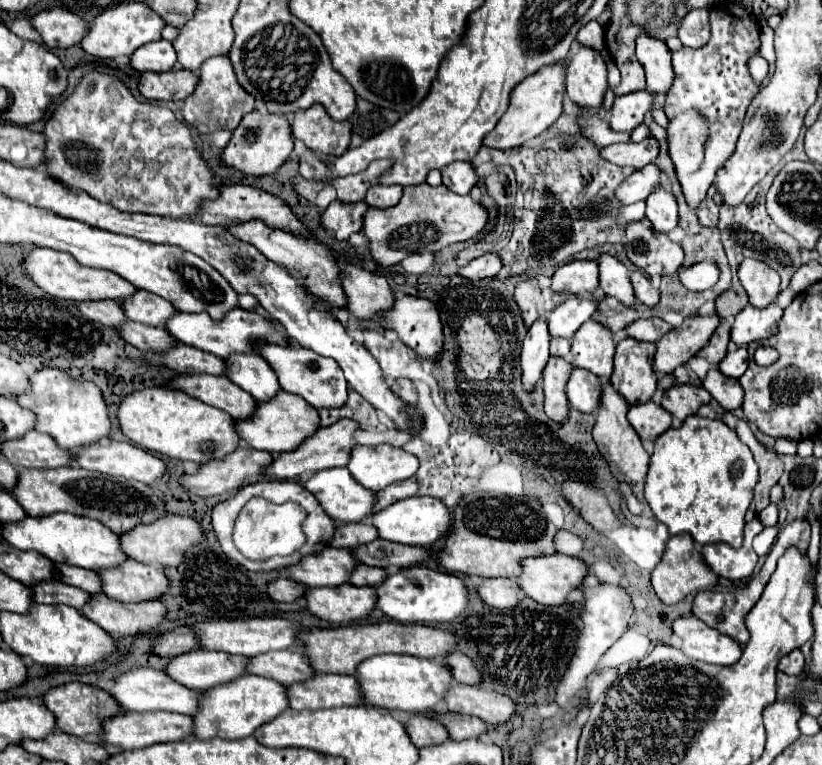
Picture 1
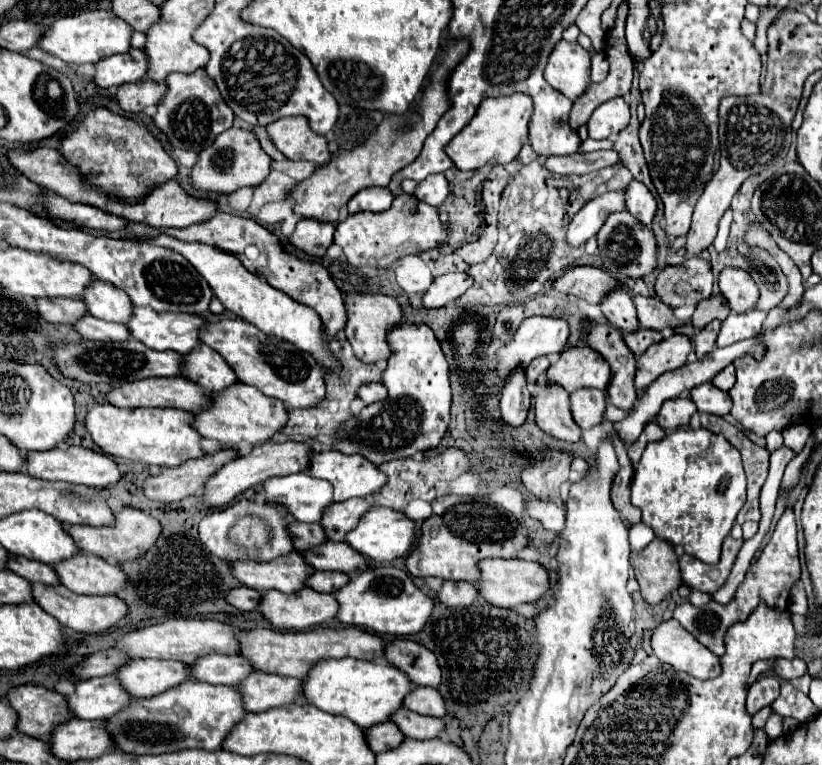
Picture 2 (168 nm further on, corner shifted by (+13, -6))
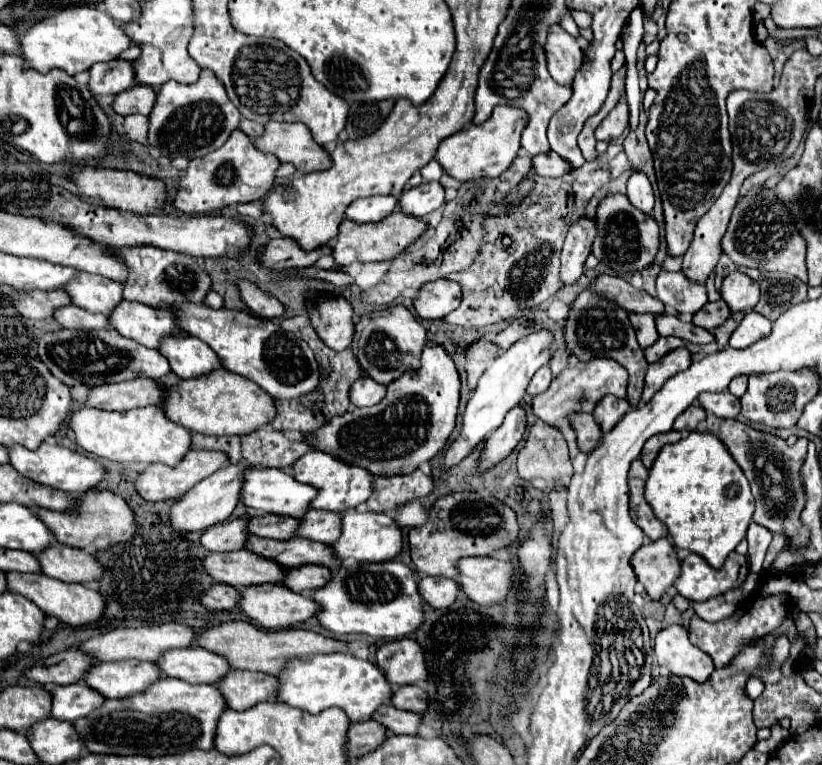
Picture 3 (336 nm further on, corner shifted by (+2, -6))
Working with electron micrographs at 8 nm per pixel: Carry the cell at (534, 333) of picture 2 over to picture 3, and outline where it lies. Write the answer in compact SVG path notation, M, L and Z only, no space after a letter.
M540 330L540 332L534 332L526 338L522 338L510 350L506 350L502 356L496 356L492 360L492 364L486 368L486 372L478 380L476 390L472 390L472 394L468 398L468 404L466 404L466 410L462 416L460 436L448 446L448 450L444 454L444 462L440 464L442 472L448 472L454 466L458 466L482 440L486 440L504 422L504 416L514 406L518 406L520 400L524 398L530 378L536 374L536 370L540 366L548 364L550 356L552 356L552 334L548 330Z

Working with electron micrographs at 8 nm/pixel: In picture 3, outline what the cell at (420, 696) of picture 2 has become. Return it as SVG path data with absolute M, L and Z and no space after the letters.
M398 686L392 690L392 706L408 712L424 712L428 706L426 694L420 686Z

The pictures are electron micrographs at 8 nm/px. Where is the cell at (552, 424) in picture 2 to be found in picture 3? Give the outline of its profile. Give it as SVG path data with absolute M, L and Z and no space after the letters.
M576 414L576 418L572 418L572 426L578 434L578 448L584 454L590 454L600 444L600 438L602 438L602 430L596 424L594 416L592 414Z

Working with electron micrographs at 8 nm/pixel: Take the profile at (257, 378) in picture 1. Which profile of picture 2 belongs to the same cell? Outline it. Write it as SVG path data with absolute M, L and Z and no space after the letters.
M201 344L193 354L185 356L185 374L189 380L203 386L205 392L217 394L239 384L235 370L227 364L221 354L211 350L209 346Z

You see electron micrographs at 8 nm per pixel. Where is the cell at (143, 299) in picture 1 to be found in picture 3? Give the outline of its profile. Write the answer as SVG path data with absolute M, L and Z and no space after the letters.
M78 272L70 282L64 284L64 290L74 306L84 308L88 312L110 314L112 306L122 300L124 286L108 278L100 278L98 274Z

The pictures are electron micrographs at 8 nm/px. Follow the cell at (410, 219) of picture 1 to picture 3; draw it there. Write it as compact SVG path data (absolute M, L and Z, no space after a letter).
M400 210L392 212L388 218L380 222L370 224L354 224L352 220L342 220L336 242L332 244L332 256L338 266L350 266L352 262L384 262L394 260L398 254L402 254L410 244L414 244L422 234L426 226L418 218L408 218L406 214L400 214Z

